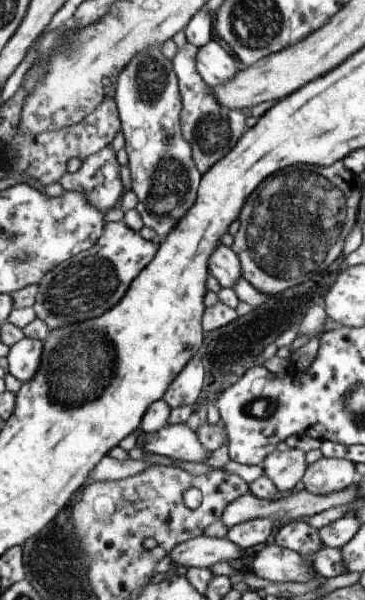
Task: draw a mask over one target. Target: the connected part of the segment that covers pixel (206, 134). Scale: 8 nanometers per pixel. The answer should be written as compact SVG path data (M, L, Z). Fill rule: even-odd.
M187 42L177 50L172 59L172 68L176 75L182 105L179 114L180 130L182 131L183 139L186 139L190 145L194 166L202 174L237 143L239 136L247 128L245 126L247 112L221 107L215 101L211 88L197 73L194 62L196 51L197 48Z

